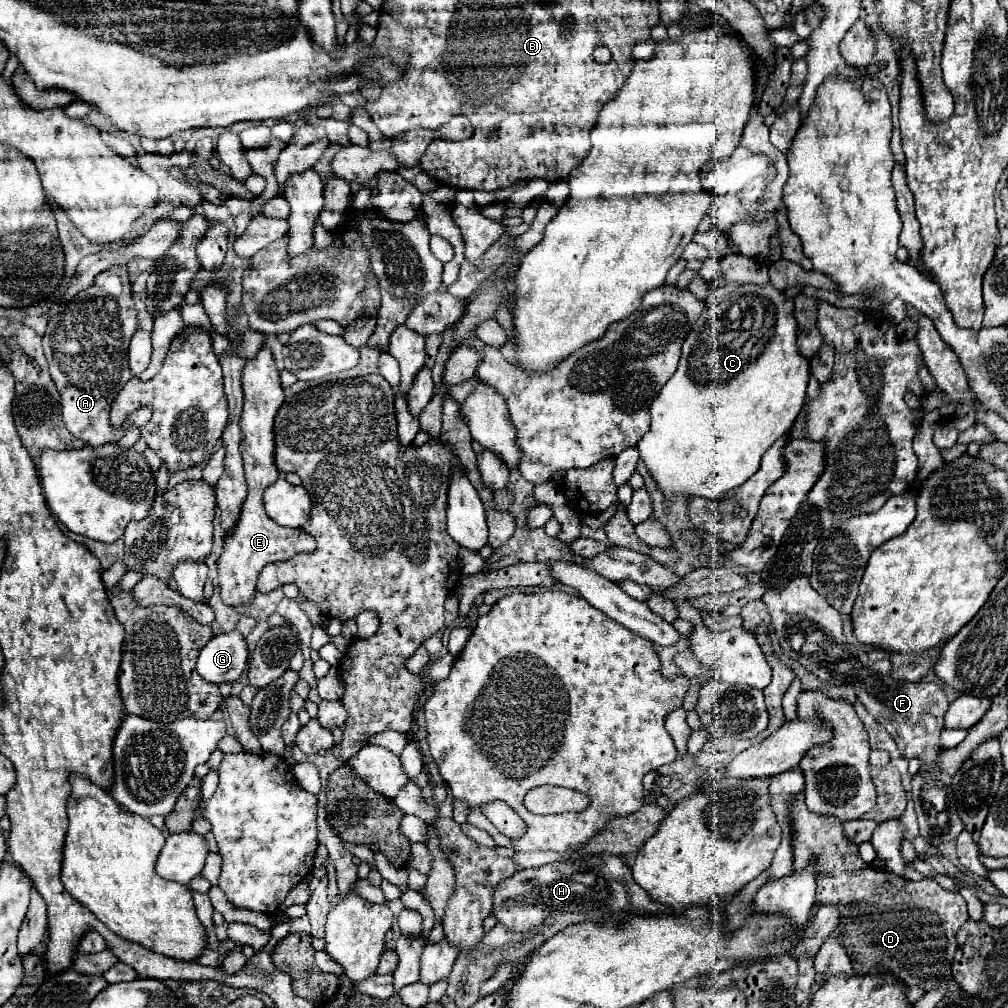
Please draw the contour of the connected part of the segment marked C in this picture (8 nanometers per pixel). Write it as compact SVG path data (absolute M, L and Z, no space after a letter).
M746 284L740 290L736 290L730 298L726 298L722 304L718 304L712 310L704 310L700 314L700 318L696 320L696 324L692 326L688 338L682 344L682 356L680 356L680 364L678 370L674 372L674 376L664 384L662 392L654 398L652 406L650 406L650 416L652 416L652 424L650 430L642 436L642 440L638 442L638 452L640 452L640 460L646 464L646 470L650 472L652 480L656 482L656 486L662 490L664 498L694 498L694 496L702 496L708 500L722 500L730 490L742 486L752 474L758 472L760 468L760 460L764 456L764 452L784 434L790 432L796 416L800 414L804 400L806 400L806 386L808 386L808 378L810 378L810 364L806 362L806 358L802 358L798 354L796 348L796 320L792 316L792 300L786 300L784 294L780 290L776 290L772 284L768 286L756 286L756 284Z

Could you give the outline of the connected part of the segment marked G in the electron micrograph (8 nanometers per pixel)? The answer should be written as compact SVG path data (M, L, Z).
M238 632L214 636L198 656L198 674L212 682L236 682L248 664L248 646Z

